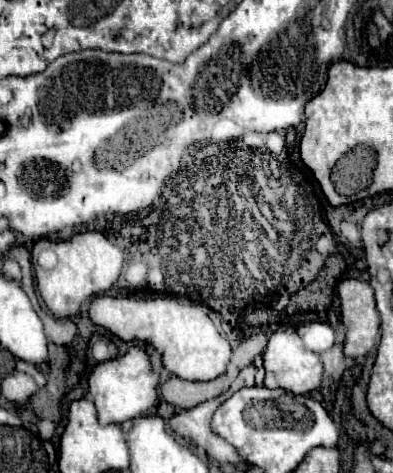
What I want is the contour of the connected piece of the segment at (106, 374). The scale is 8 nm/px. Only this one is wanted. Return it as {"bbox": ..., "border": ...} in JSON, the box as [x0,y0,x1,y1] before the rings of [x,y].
{"bbox":[87,345,159,425],"border":[[[133,345],[127,349],[125,355],[103,361],[91,371],[87,397],[93,399],[97,405],[101,425],[125,423],[153,409],[157,401],[157,385],[159,385],[159,375],[153,371],[151,353],[145,347]]]}

